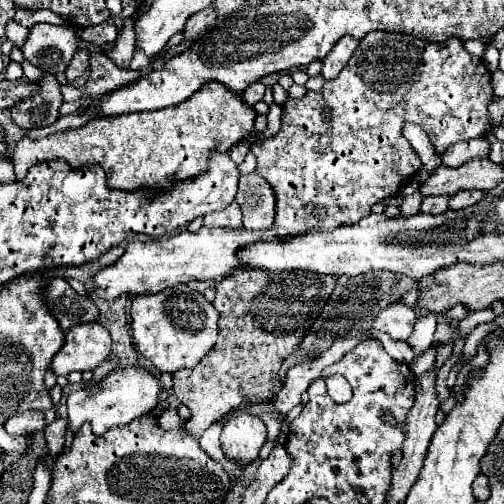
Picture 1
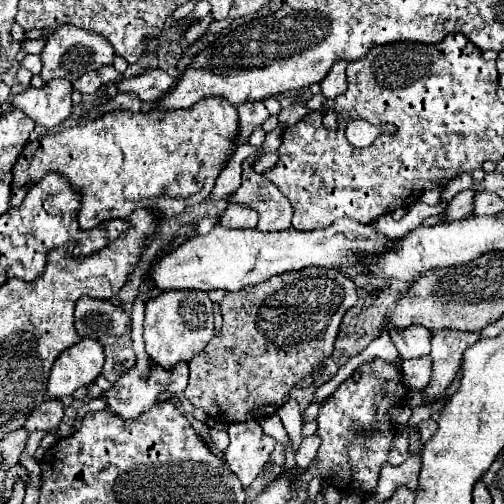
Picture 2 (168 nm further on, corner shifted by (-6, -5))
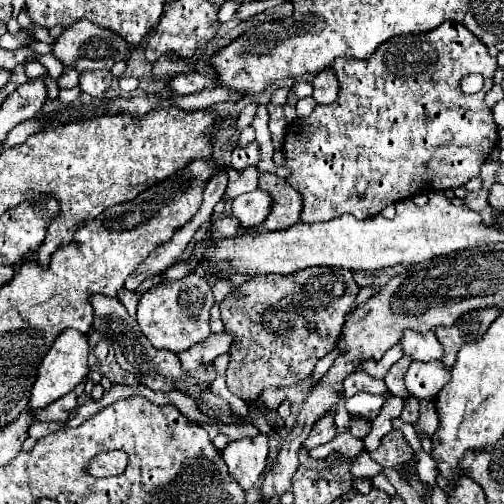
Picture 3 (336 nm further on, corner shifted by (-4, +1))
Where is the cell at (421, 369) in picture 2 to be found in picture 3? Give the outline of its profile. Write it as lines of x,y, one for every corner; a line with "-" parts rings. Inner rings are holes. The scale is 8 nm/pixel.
412,362
404,376
406,390
418,400
434,398
446,382
450,382
450,370
442,362

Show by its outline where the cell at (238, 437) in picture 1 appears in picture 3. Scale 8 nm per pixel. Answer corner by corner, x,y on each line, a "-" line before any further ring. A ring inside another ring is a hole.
258,434
256,438
242,438
230,442
222,452
228,466
228,474
242,486
242,490
254,488
266,472
268,458
268,436

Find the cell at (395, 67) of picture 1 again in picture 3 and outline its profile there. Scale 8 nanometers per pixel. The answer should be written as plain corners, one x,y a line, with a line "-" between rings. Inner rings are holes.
444,22
442,26
438,26
436,30
421,34
404,34
390,38
390,42
384,42
382,46
378,46
378,50
366,58
366,60
356,60
356,58
338,58
338,62
334,62
334,72
340,84
340,92
334,104
328,106
316,106
314,112
308,118
300,118
294,124
288,126
286,130
286,140
282,146
284,158
286,158
286,168
292,172
292,176
288,178
288,184
292,188
298,188
298,192
304,198
304,210
302,210
302,222
306,224
314,224
314,222
326,222
332,218
338,218
342,214
354,214
358,220
366,220
370,216
380,214
388,204
400,202
404,198
416,196
416,194
428,194
428,192
442,192
442,190
454,190
464,186
466,182
470,182
472,178
478,178
480,174
480,166
488,160
490,152
494,150
494,144
498,142
498,128
494,124
492,112
488,110
488,106
484,104
484,96
486,90
480,90
478,94
464,94
460,90
460,80
466,74
482,74
484,76
484,84
492,84
492,76
496,72
496,58
492,58
488,54
488,48
478,42
478,38
474,38
474,34
470,34
470,30
466,30
466,26
462,26
460,22

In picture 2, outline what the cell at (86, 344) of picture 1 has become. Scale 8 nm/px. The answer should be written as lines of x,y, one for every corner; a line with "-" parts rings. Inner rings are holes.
82,338
72,348
64,350
54,366
48,380
48,396
62,398
70,396
80,386
92,382
104,366
104,346
100,340

